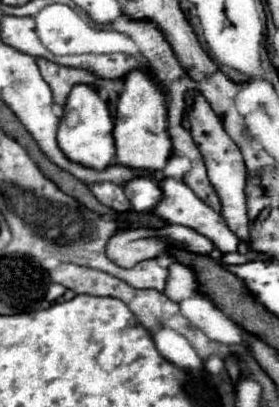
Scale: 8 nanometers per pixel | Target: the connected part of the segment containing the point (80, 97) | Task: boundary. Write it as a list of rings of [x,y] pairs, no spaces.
[[[74,85],[64,105],[64,115],[58,129],[58,145],[60,149],[64,149],[66,157],[72,161],[80,161],[82,165],[88,165],[92,169],[104,169],[104,165],[110,165],[116,155],[112,129],[114,121],[110,117],[108,103],[98,95],[98,91],[92,85]]]

